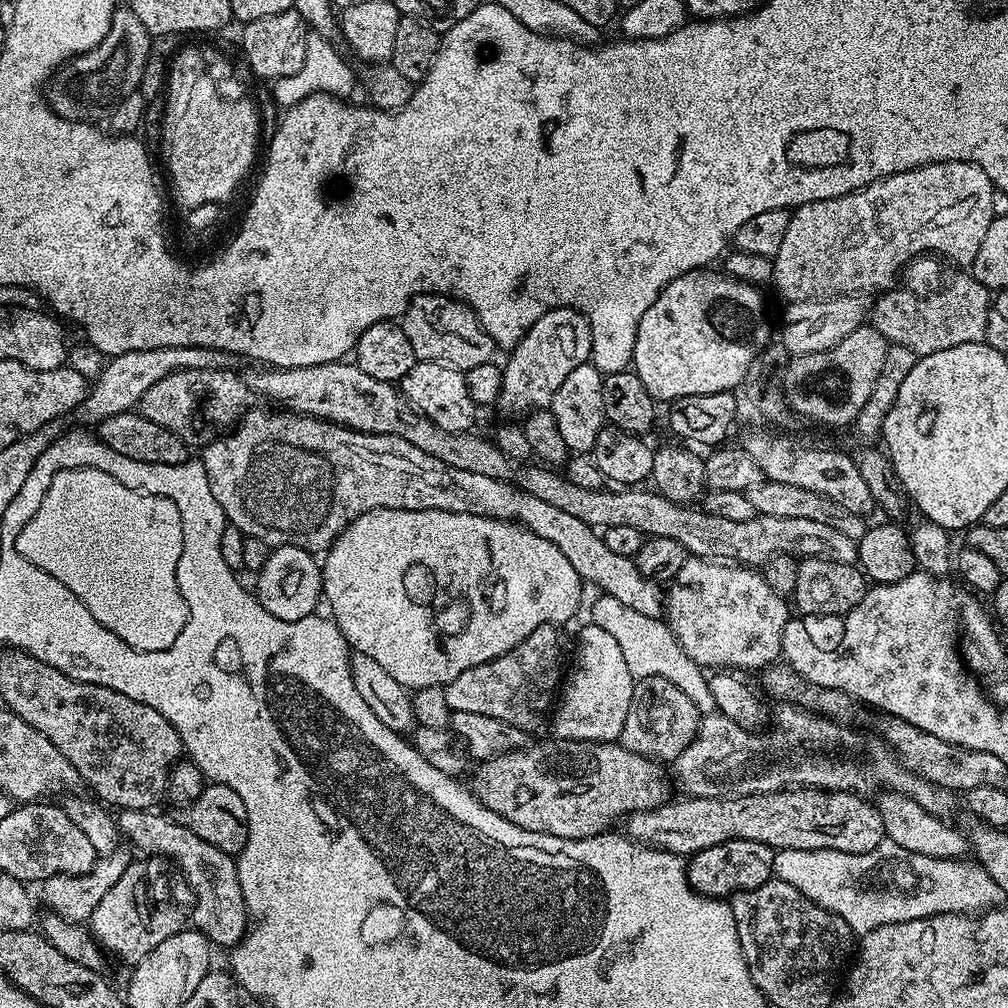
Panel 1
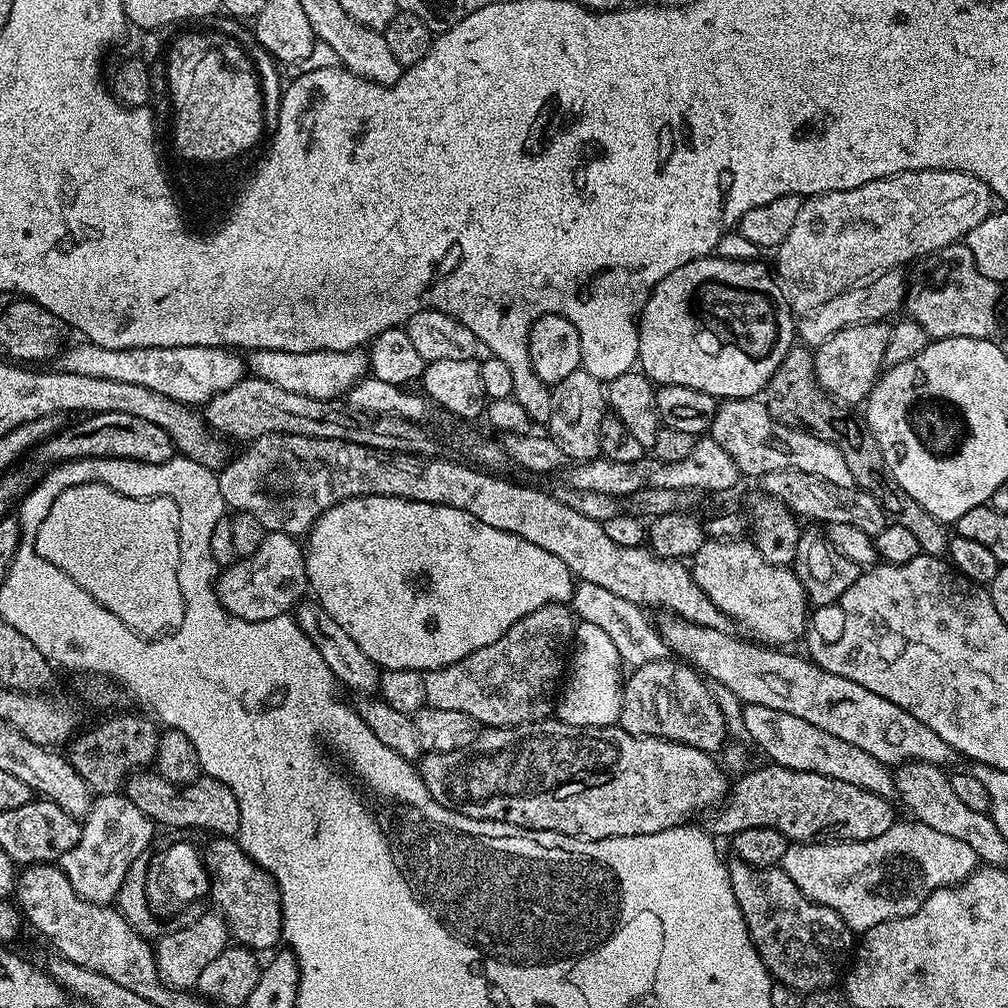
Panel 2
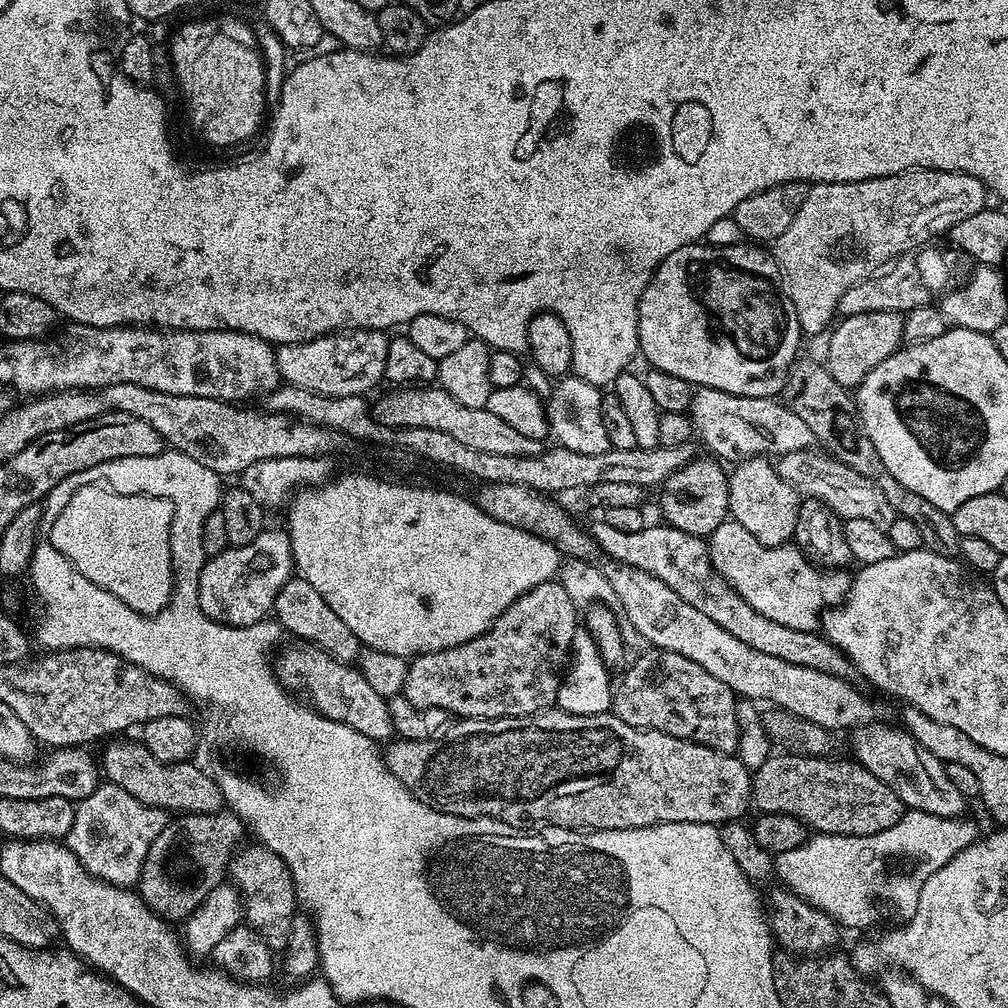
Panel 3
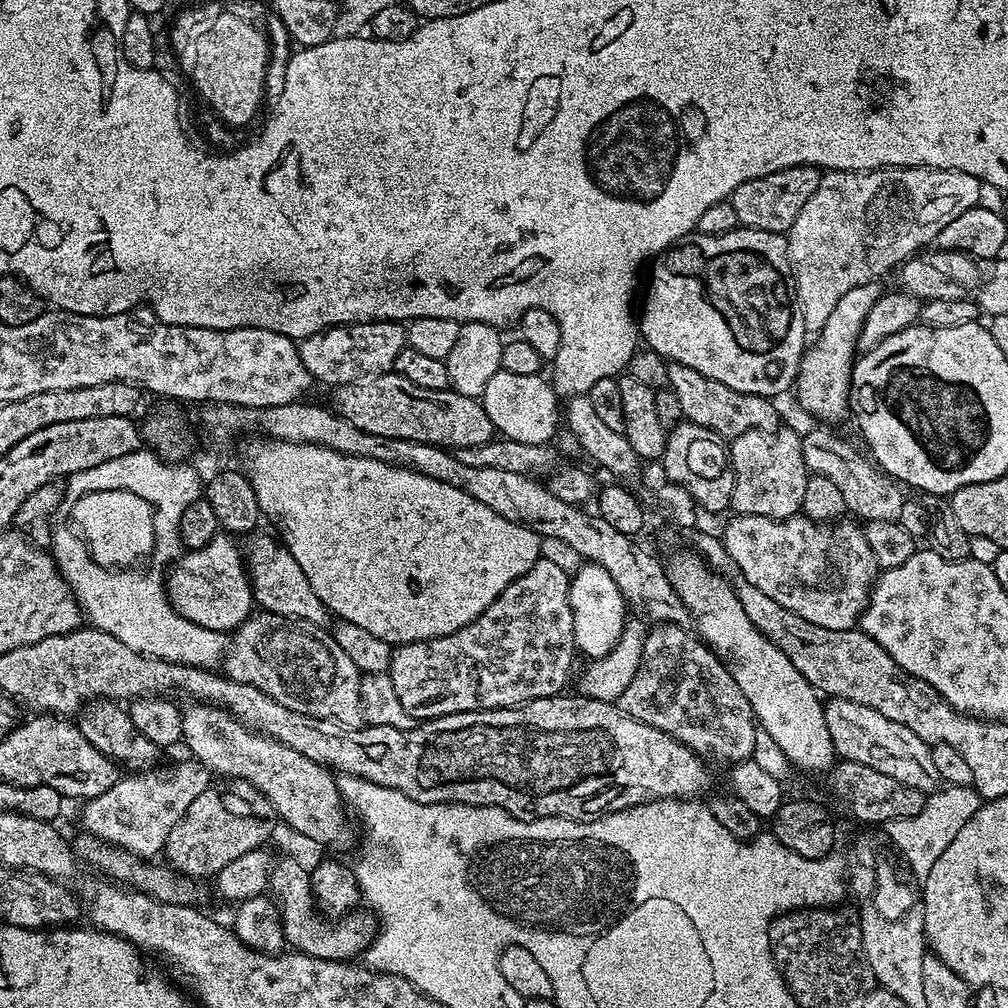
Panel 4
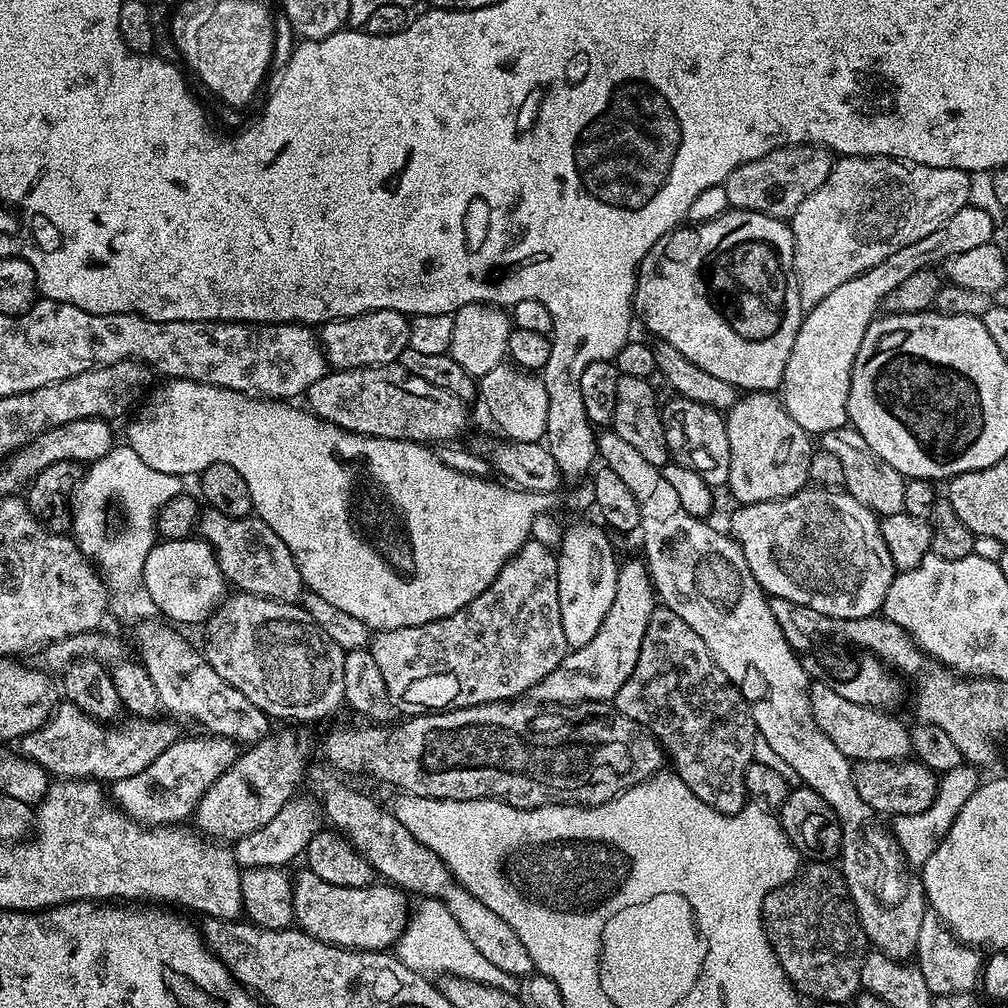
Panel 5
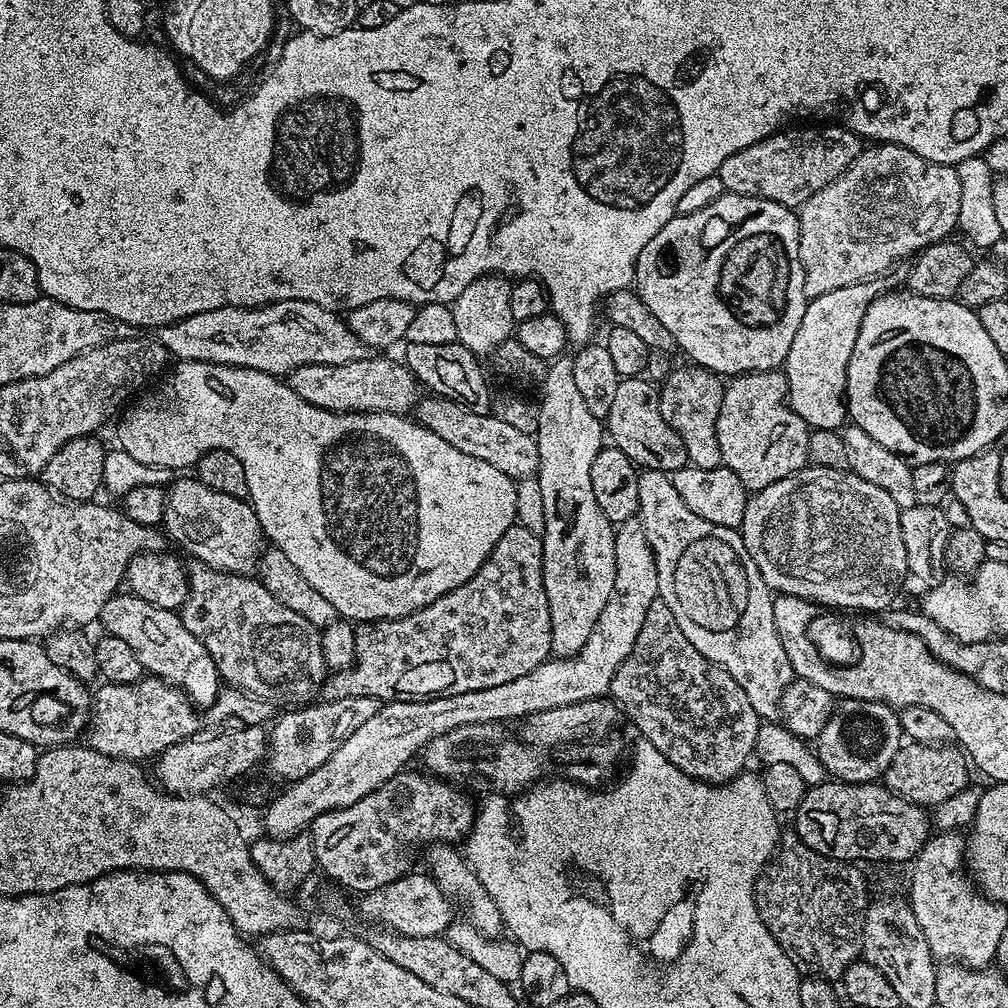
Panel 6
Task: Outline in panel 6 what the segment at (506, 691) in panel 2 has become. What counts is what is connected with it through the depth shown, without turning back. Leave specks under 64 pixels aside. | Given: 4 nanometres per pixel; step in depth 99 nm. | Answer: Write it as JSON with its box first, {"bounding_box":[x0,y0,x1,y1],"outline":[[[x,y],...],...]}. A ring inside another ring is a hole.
{"bounding_box":[319,522,553,702],"outline":[[[519,522],[513,524],[506,534],[502,534],[502,538],[498,538],[494,550],[490,550],[486,562],[482,562],[474,578],[462,586],[442,594],[442,598],[422,606],[414,614],[361,623],[355,629],[355,663],[344,671],[333,671],[319,685],[319,695],[326,700],[373,696],[381,702],[453,696],[466,694],[470,690],[490,690],[490,686],[502,686],[502,682],[514,682],[514,678],[530,674],[530,670],[553,655],[550,610],[542,578],[543,557],[543,539],[523,528]]]}

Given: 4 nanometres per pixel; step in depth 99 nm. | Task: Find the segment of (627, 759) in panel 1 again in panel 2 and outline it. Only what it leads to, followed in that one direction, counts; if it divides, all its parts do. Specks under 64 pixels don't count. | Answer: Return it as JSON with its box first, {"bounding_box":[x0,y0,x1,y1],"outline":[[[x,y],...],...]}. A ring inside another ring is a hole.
{"bounding_box":[418,718,729,840],"outline":[[[549,718],[533,724],[519,724],[516,728],[489,728],[477,731],[471,744],[449,752],[428,752],[421,755],[418,771],[426,790],[442,806],[452,808],[456,812],[466,814],[479,820],[505,820],[519,828],[533,828],[535,832],[557,832],[567,836],[579,836],[581,840],[601,840],[602,838],[626,838],[642,834],[658,834],[667,828],[679,828],[685,823],[687,816],[695,812],[707,813],[724,803],[729,791],[729,773],[716,765],[715,755],[698,750],[689,744],[679,744],[673,740],[661,740],[659,736],[635,736],[624,728],[591,728],[590,726],[570,726],[566,722]]]}

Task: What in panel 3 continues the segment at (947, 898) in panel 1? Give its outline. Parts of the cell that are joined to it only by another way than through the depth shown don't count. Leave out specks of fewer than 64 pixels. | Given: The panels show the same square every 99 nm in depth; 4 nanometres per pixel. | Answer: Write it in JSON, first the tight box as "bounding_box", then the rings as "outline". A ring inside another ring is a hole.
{"bounding_box":[774,811,978,928],"outline":[[[905,811],[904,816],[897,824],[890,826],[890,830],[882,830],[878,834],[870,834],[869,836],[826,836],[823,834],[813,835],[811,838],[804,841],[802,846],[798,846],[794,850],[786,850],[779,853],[774,860],[774,872],[778,875],[782,872],[792,872],[792,884],[787,889],[796,896],[812,904],[816,908],[824,908],[833,904],[834,907],[840,908],[840,916],[838,920],[841,925],[844,924],[848,928],[868,928],[876,920],[876,907],[879,906],[880,900],[885,900],[888,904],[893,904],[898,911],[901,912],[904,918],[912,916],[914,910],[918,906],[918,898],[922,894],[922,886],[926,886],[926,878],[930,878],[930,874],[935,874],[936,871],[942,870],[942,866],[946,866],[946,862],[950,862],[950,858],[954,858],[966,846],[970,846],[978,839],[978,831],[976,832],[976,824],[969,818],[957,818],[954,816],[939,816],[938,814],[926,814],[925,812]]]}

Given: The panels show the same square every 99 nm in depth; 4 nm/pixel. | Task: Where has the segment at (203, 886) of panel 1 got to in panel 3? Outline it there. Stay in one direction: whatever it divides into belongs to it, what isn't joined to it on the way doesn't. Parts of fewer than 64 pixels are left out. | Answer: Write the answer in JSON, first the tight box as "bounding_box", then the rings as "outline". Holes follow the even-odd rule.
{"bounding_box":[227,843,298,950],"outline":[[[245,843],[232,857],[227,875],[240,891],[242,916],[246,924],[265,940],[270,949],[283,950],[290,938],[291,920],[298,911],[296,888],[292,885],[292,875],[286,862],[282,862],[278,854],[274,854],[274,850],[264,844],[251,843]]]}

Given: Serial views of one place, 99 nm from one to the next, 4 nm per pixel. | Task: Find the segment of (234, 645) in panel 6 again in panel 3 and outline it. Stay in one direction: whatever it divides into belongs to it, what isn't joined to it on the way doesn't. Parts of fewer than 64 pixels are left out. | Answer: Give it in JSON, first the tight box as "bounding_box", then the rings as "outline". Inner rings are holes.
{"bounding_box":[274,642,393,742],"outline":[[[296,642],[293,648],[283,648],[279,649],[280,657],[277,660],[275,657],[274,660],[274,675],[280,681],[281,688],[299,694],[327,720],[342,722],[374,742],[388,742],[393,739],[389,701],[380,696],[378,690],[373,690],[366,678],[362,678],[359,667],[343,664],[330,653],[307,642]]]}

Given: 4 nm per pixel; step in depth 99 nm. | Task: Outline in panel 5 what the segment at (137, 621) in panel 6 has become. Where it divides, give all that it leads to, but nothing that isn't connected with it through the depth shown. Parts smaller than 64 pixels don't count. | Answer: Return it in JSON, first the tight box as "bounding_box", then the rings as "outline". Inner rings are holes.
{"bounding_box":[135,622,270,746],"outline":[[[140,622],[135,625],[136,648],[140,651],[139,663],[143,664],[145,670],[150,674],[150,682],[154,682],[154,686],[158,690],[158,698],[165,713],[173,712],[173,714],[168,714],[173,717],[181,716],[184,720],[193,720],[194,723],[204,727],[201,729],[205,733],[213,736],[224,736],[240,746],[251,746],[269,735],[270,717],[261,708],[254,706],[254,702],[250,702],[250,698],[246,698],[246,694],[239,692],[233,684],[228,684],[222,678],[218,678],[216,671],[208,664],[205,653],[201,649],[200,653],[180,633],[183,631],[164,622],[152,623],[156,622]]]}

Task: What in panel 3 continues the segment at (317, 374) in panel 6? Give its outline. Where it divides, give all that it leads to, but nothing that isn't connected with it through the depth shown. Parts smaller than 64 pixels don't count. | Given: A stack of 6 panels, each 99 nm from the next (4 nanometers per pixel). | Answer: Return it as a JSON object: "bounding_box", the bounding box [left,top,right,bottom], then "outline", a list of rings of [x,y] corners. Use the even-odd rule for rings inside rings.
{"bounding_box":[371,386,544,457],"outline":[[[408,386],[397,387],[389,396],[380,396],[371,405],[372,417],[382,426],[391,428],[427,427],[430,430],[445,431],[458,442],[473,447],[474,450],[483,450],[492,454],[507,454],[515,457],[534,457],[544,449],[542,440],[519,434],[516,429],[499,416],[490,412],[486,407],[480,409],[468,408],[460,404],[436,386]]]}

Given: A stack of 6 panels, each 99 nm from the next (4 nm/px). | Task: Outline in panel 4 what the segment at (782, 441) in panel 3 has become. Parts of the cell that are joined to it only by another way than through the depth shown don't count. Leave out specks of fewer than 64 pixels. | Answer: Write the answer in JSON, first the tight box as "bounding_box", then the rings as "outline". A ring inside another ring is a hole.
{"bounding_box":[667,363,781,438],"outline":[[[669,363],[667,370],[668,387],[678,396],[683,419],[698,426],[706,426],[710,431],[717,432],[721,438],[735,438],[755,428],[763,432],[774,432],[781,423],[780,416],[772,405],[775,403],[769,397],[730,390],[730,386],[714,382],[714,378],[706,378],[706,374],[690,370],[690,366]]]}

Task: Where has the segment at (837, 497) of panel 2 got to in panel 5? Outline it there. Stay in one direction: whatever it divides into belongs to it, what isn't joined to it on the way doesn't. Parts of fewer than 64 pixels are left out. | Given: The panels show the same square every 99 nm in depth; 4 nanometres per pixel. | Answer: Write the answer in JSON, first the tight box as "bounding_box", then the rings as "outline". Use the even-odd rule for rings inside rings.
{"bounding_box":[818,426,906,518],"outline":[[[845,426],[836,430],[827,430],[818,436],[818,444],[823,451],[834,454],[834,458],[842,462],[843,487],[854,498],[858,498],[864,506],[881,518],[903,512],[906,478],[898,470],[894,470],[894,466],[890,466],[885,460],[874,455],[866,438],[862,438],[862,434],[858,434],[856,428]]]}

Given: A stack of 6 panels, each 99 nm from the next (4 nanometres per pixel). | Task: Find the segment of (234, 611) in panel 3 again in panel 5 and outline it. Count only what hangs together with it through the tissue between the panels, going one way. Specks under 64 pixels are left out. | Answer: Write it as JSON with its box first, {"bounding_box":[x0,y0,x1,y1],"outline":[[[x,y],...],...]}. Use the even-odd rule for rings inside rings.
{"bounding_box":[143,538,226,625],"outline":[[[203,538],[161,539],[146,556],[143,588],[150,594],[157,613],[173,625],[203,625],[224,603],[226,599],[224,587],[226,581],[216,561],[214,550]]]}

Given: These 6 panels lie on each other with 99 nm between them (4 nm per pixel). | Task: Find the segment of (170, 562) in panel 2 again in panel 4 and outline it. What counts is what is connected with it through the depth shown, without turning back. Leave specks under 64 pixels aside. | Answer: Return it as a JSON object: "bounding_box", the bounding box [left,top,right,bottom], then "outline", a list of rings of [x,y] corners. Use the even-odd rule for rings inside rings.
{"bounding_box":[71,490,156,570],"outline":[[[126,490],[91,492],[71,505],[72,520],[80,527],[79,535],[87,545],[91,557],[109,570],[136,566],[143,556],[151,557],[156,547],[152,506],[138,494]]]}

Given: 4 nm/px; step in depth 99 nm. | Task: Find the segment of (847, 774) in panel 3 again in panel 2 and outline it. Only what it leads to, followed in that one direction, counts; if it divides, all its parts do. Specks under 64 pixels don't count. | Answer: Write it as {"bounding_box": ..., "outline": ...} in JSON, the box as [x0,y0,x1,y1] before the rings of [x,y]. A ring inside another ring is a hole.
{"bounding_box":[710,762,898,844],"outline":[[[764,762],[761,768],[756,768],[753,772],[745,771],[740,781],[735,781],[735,784],[731,787],[723,804],[719,805],[711,813],[712,816],[712,828],[710,832],[713,837],[731,838],[736,835],[737,832],[742,830],[750,830],[751,828],[773,828],[778,830],[784,837],[790,842],[799,842],[802,844],[814,844],[817,842],[847,842],[850,840],[869,840],[870,838],[878,838],[878,834],[886,834],[886,830],[890,830],[892,824],[897,823],[898,816],[892,809],[893,801],[886,796],[879,796],[878,794],[871,792],[870,790],[864,790],[862,786],[856,786],[850,782],[842,782],[838,778],[826,778],[826,774],[814,774],[813,772],[803,772],[802,770],[790,770],[786,766],[778,766],[771,762]]]}

